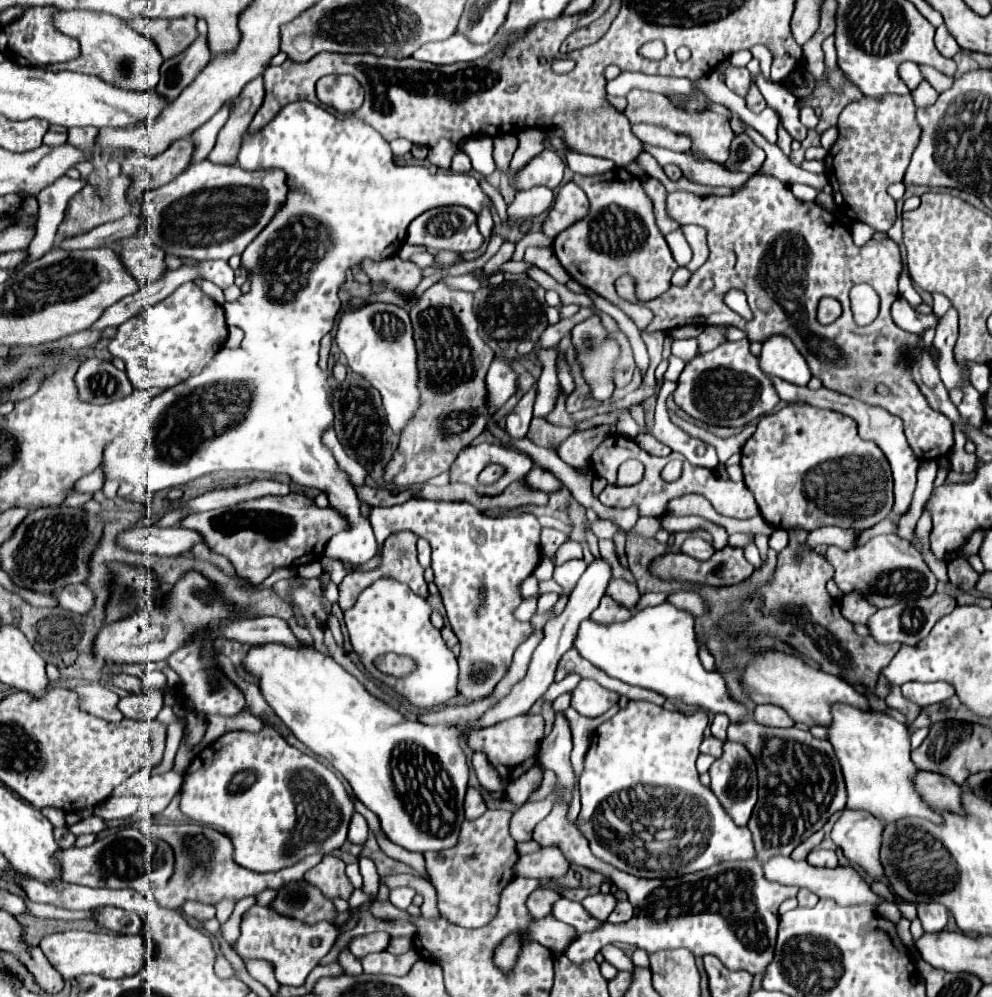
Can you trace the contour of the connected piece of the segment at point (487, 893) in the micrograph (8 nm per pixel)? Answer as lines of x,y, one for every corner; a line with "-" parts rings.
487,811
475,821
463,821
459,843
447,851
423,853
427,873
437,889
441,915
459,927
483,927
497,915
501,891
515,877
513,865
519,859
515,841
509,835
509,811

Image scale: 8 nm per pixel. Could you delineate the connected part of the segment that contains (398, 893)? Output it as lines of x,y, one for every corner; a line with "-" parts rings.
399,887
399,889
393,889
391,891
391,903
395,907
399,907
401,911
405,911
411,905
411,899
413,897
415,897
415,891
409,889
409,887

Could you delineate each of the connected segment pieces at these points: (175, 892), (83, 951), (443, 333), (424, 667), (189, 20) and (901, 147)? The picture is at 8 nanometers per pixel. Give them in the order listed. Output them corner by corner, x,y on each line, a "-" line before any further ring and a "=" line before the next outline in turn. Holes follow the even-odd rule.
195,823
153,825
149,829
149,837
161,839
167,845
171,845
173,855
175,855
175,871
173,871
171,879
167,881
167,885
155,887
149,891
149,897
159,907
165,907
165,909
181,909
185,901
199,901
205,905
215,905
223,899
239,901
247,895
257,895
263,889
277,889
295,879
303,879
305,871
315,867
323,859
321,855
309,855
309,859
303,859
303,863
295,863
295,867
287,867
281,873
259,875
259,873
239,867
231,859
231,851
233,851
231,839
227,839
227,835
223,835
211,827
203,827
203,825
195,825
=
63,931
63,933
53,933
43,937
39,947
45,953
47,961
61,973
65,981
85,973
93,973
105,979
131,977
145,965
145,955
147,955
147,941
141,935
=
435,283
409,311
413,339
419,351
421,405
415,411
415,419
403,429
399,447
383,473
383,479
397,489
405,489
411,483
425,483
447,471
457,453
485,429
485,375
493,361
493,351
477,335
477,319
471,305
471,293
=
379,579
367,587
353,609
345,611
345,625
353,651
359,655
365,669
381,683
405,697
415,709
431,711
447,705
457,695
457,657
443,643
441,633
431,625
431,605
415,595
407,585
393,579
-
383,653
411,655
417,661
417,671
403,679
393,679
375,669
373,659
=
193,15
181,17
181,19
145,19
137,17
127,21
127,25
135,31
139,31
143,37
157,43
163,59
171,59
173,55
179,55
185,51
197,37
195,29
197,19
=
907,93
907,95
879,95
879,99
875,99
875,97
865,97
865,95
863,95
861,99
849,103
849,105
841,111
837,129
839,129
839,137
837,137
837,141
833,143
833,147
829,149
829,155
825,157
825,175
827,175
827,179
829,179
831,187
833,187
833,197
835,197
837,209
839,209
843,215
847,215
849,219
853,219
853,221
863,221
863,223
875,227
877,231
885,233
885,231
893,225
893,221
895,221
895,217
897,217
897,215
895,215
895,201
889,197
887,187
889,187
891,183
903,181
907,163
909,163
909,159
911,159
911,151
915,151
915,143
919,143
919,123
915,123
915,105
913,105
913,99
911,99
911,93

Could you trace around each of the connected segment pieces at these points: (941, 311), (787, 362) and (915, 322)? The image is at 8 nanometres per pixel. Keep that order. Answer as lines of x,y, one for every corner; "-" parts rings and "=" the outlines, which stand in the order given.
933,293
931,297
933,297
933,313
935,313
937,317
945,315
945,311
951,307
951,301
947,301
947,299
945,299
943,295
939,295
939,293
=
773,335
771,339
765,339
759,361
767,375
781,377
793,385
807,385
811,379
803,355
797,351
791,339
785,339
785,335
=
897,297
897,301
893,303
891,317
897,327
901,327
903,331
909,331
909,333
917,333
917,335
923,335
923,331
927,327
937,325
935,315
923,315
919,311
915,311
903,297

